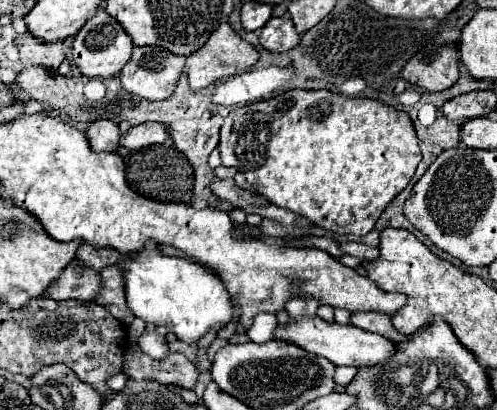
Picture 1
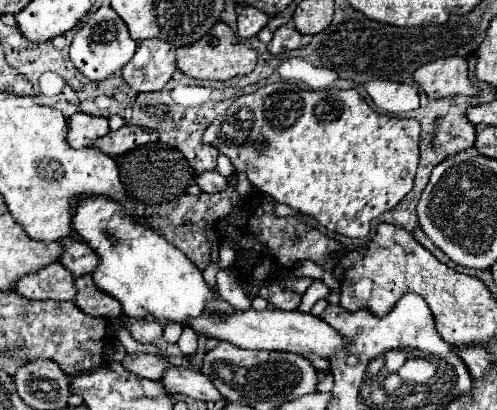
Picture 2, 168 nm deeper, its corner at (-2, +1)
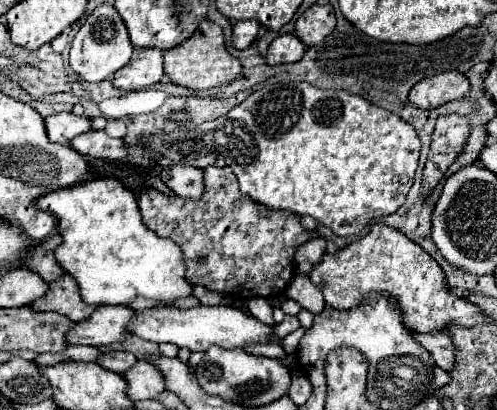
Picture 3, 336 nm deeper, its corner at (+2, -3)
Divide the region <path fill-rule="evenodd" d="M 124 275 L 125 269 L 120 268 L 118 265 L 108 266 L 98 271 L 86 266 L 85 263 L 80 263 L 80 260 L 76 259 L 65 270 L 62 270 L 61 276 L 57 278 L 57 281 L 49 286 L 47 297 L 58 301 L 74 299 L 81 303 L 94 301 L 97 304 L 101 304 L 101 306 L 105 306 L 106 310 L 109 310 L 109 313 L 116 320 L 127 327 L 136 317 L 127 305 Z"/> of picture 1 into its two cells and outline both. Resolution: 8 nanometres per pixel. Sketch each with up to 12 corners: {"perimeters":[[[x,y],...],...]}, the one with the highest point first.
{"perimeters":[[[76,259],[49,286],[58,301],[95,301],[100,271]],[[125,269],[100,270],[104,290],[95,303],[125,327],[135,320],[127,305]]]}

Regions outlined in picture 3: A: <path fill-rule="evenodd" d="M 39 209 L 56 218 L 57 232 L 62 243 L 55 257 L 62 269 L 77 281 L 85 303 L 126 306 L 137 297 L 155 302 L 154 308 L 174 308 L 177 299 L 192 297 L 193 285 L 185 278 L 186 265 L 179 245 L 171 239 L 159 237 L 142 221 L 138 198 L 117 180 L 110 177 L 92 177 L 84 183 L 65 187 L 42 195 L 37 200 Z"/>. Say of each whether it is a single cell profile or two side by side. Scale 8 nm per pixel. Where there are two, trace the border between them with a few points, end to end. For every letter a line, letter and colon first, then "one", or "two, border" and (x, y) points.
A: one

